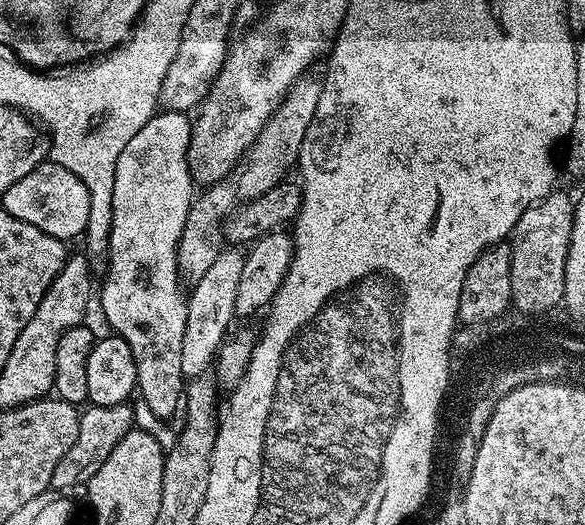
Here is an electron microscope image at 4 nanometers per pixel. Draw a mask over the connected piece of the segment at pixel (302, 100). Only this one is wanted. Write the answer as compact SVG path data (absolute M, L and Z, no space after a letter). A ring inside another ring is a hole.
M304 74L287 92L281 106L265 122L261 134L257 136L242 160L235 165L235 171L227 179L210 185L206 190L194 197L191 209L185 218L185 230L181 230L181 238L177 248L179 259L179 275L188 285L194 286L213 266L219 257L221 248L221 225L232 212L240 207L242 196L254 198L276 188L284 179L287 171L296 167L301 142L305 138L305 130L309 130L309 122L313 122L313 114L317 114L317 98L321 98L323 81L318 75Z

